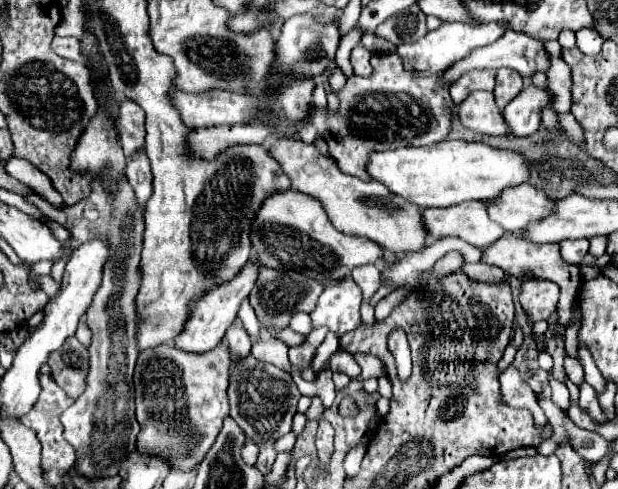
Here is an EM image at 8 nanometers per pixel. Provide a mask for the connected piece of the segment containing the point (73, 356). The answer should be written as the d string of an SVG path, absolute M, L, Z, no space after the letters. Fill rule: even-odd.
M71 336L59 350L55 350L55 354L51 354L47 364L51 368L51 378L73 400L77 400L79 394L83 394L85 390L89 352L79 344L75 336Z

